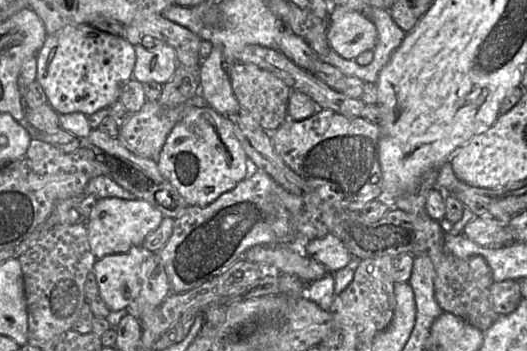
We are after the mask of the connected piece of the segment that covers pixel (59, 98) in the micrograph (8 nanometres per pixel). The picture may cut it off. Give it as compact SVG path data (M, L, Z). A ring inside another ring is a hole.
M90 24L68 25L55 34L48 35L37 53L37 76L48 103L59 114L81 112L91 115L118 101L122 87L133 79L137 61L135 46L125 38L101 31Z

